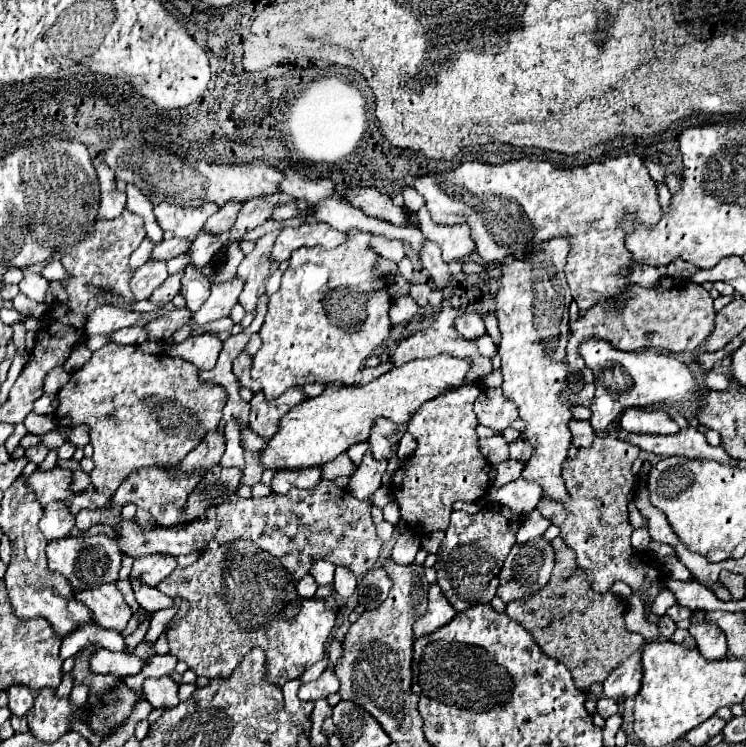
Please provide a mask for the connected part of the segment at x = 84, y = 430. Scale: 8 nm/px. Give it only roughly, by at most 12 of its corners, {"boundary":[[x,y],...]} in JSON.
{"boundary":[[76,426],[70,442],[76,448],[84,448],[90,442],[88,426]]}

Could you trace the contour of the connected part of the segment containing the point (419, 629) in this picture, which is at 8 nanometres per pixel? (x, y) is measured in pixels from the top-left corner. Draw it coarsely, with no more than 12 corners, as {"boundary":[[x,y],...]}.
{"boundary":[[440,586],[428,588],[428,610],[412,626],[414,636],[446,626],[456,610]]}

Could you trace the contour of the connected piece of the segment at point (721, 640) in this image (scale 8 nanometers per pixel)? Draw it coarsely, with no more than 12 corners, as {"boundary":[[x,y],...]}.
{"boundary":[[694,618],[688,632],[706,660],[728,656],[726,636],[708,618]]}

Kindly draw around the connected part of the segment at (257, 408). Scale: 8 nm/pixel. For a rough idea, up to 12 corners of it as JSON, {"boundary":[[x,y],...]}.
{"boundary":[[286,390],[268,402],[256,392],[250,406],[250,430],[272,438],[280,420],[308,396]]}

